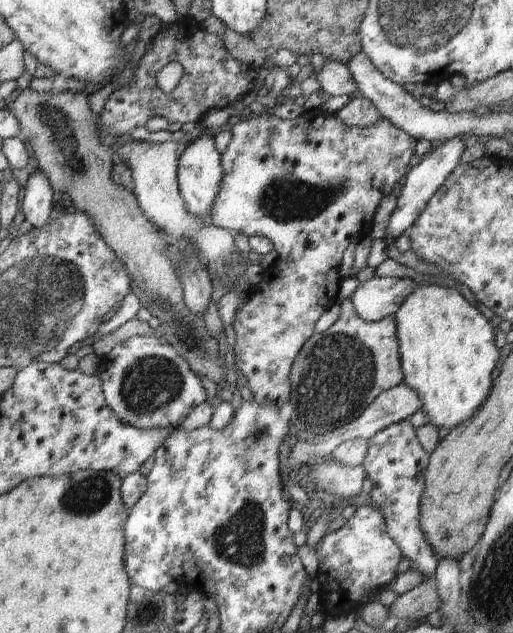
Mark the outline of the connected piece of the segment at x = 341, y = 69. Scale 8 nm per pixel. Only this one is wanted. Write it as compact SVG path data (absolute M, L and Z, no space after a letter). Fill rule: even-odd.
M326 61L320 72L314 74L319 88L326 97L350 96L357 86L347 65L340 61Z

